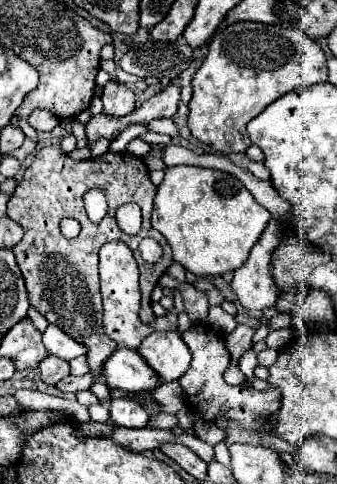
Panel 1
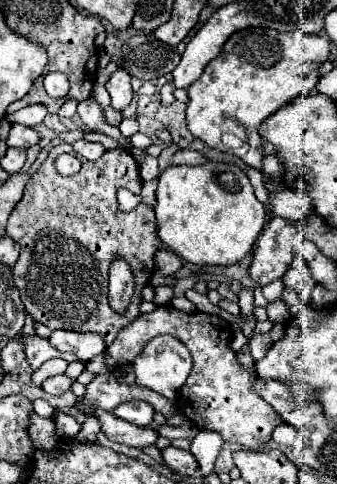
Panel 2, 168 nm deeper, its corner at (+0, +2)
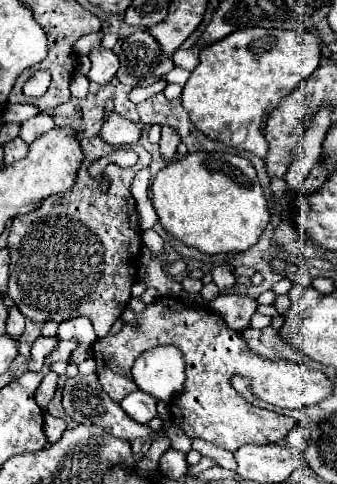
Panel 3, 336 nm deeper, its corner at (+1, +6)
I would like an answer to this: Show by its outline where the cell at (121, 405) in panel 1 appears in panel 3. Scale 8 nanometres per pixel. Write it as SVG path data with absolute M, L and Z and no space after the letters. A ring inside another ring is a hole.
M135 390L121 400L121 408L139 424L147 424L157 416L157 400L143 390Z

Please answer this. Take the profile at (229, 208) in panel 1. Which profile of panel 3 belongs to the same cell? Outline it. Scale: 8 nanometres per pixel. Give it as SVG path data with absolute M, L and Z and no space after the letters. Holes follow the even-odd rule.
M229 152L187 154L157 172L151 184L151 192L153 192L151 196L153 208L157 210L159 224L165 228L165 232L169 232L185 246L199 250L201 254L213 256L213 254L227 254L227 252L245 252L259 240L261 232L269 222L267 200L259 186L255 168L247 158L237 154L229 154Z

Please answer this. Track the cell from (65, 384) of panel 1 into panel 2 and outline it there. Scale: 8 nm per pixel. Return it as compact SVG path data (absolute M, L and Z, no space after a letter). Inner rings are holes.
M58 374L58 376L48 378L48 380L42 384L42 390L48 392L48 394L58 396L58 394L66 392L70 386L72 386L72 378L68 378L66 374Z

